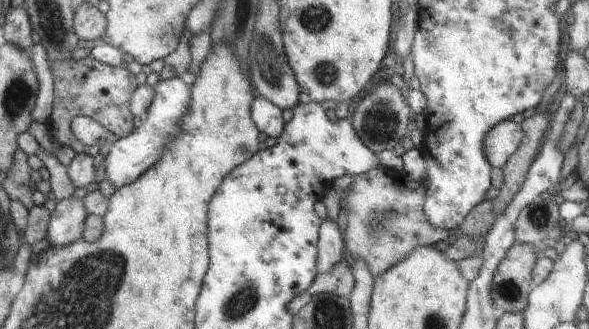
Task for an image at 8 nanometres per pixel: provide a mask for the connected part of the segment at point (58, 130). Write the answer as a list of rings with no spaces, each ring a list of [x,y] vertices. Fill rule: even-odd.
[[[87,56],[78,61],[54,62],[51,68],[55,86],[51,130],[63,145],[94,158],[95,155],[106,154],[111,138],[132,135],[132,131],[136,131],[137,117],[132,115],[132,99],[136,99],[136,91],[140,91],[140,75],[132,74],[128,64],[114,67]],[[78,116],[88,116],[100,123],[107,129],[110,138],[92,146],[72,145],[72,121]]]

